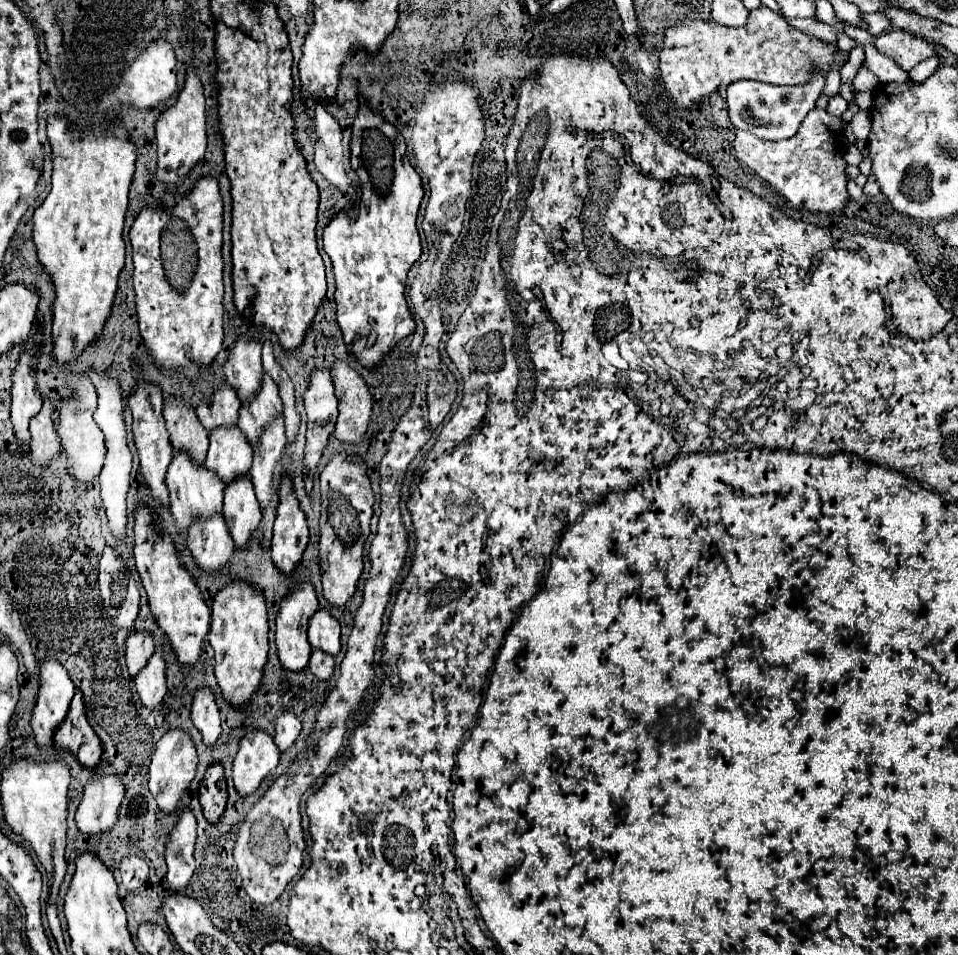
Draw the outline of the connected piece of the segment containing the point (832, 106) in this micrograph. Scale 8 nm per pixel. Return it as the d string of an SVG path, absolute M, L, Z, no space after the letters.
M840 95L832 97L827 106L827 111L836 117L842 117L842 114L848 108L848 102Z

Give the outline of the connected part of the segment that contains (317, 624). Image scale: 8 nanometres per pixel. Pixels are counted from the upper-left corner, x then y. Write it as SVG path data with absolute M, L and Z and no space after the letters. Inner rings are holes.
M318 609L308 621L308 641L330 655L340 651L340 623L326 609Z

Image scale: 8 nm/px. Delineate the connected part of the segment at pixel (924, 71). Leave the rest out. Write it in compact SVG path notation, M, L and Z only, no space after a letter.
M928 57L924 63L918 63L908 75L910 75L912 81L922 83L922 81L926 81L936 71L936 67L938 67L938 57Z

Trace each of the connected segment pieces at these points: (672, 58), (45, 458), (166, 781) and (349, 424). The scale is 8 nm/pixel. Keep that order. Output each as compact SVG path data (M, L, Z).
M762 5L750 11L750 21L744 27L722 27L690 19L668 27L660 53L660 71L672 101L692 107L700 103L702 95L710 95L720 85L730 85L738 79L758 79L770 85L804 85L810 81L812 65L828 73L832 65L844 65L846 61L848 53L838 51L836 43L824 43L796 31L778 13Z
M46 397L42 411L30 419L30 435L32 463L36 467L44 467L60 455L60 439L56 433L56 425L52 421L52 405Z
M170 729L168 733L162 735L162 739L158 741L156 751L152 755L152 763L150 763L150 793L154 795L158 807L164 813L172 813L176 809L180 795L188 789L190 781L194 779L196 763L198 763L196 745L186 731Z
M336 359L334 365L334 387L340 401L338 423L334 435L344 443L360 443L372 413L372 395L360 373L356 373L346 361Z

